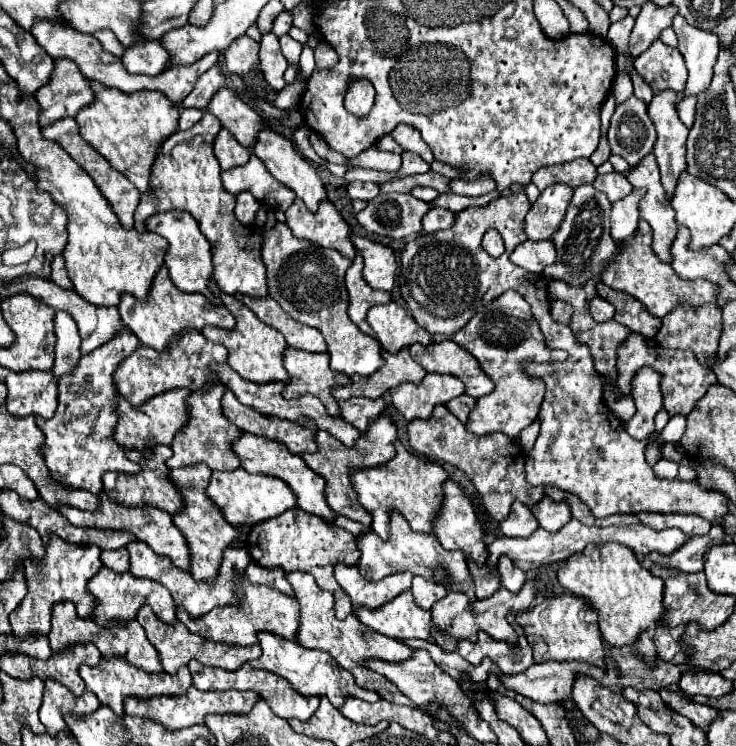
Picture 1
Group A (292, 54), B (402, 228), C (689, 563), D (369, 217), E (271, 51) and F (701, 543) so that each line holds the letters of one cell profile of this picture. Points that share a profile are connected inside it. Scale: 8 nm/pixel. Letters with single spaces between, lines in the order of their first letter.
A
B D
C F
E

